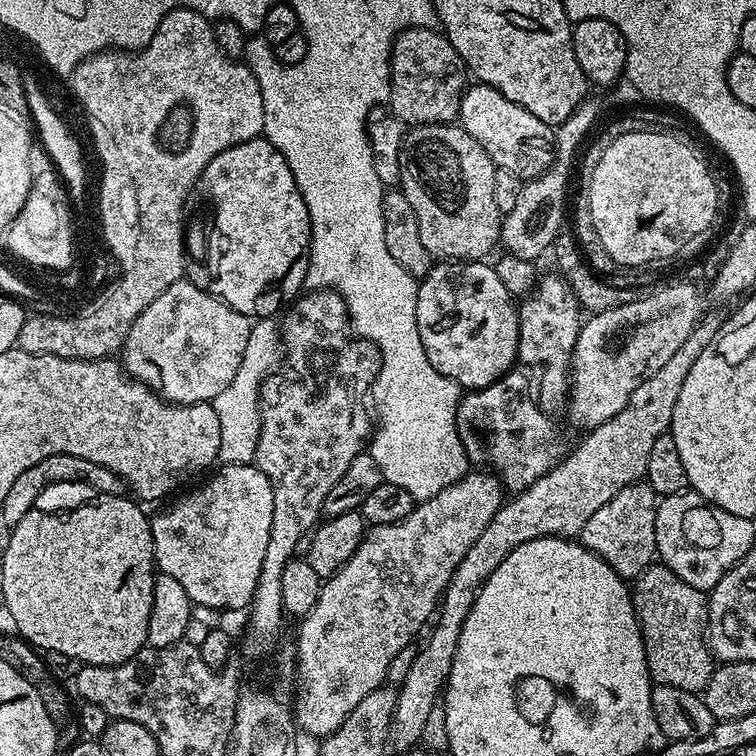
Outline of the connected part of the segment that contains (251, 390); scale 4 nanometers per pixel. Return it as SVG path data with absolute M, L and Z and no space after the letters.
M272 318L257 319L250 330L246 354L242 354L242 362L238 366L238 374L234 374L234 382L230 382L230 386L226 386L226 390L222 390L218 398L210 401L214 414L218 414L218 427L222 430L221 465L250 464L255 461L260 433L260 386L281 364L282 332L277 321Z

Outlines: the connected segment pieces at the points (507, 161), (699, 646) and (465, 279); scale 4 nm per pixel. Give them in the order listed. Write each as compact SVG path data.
M479 82L473 83L473 85L473 88L472 85L465 87L464 97L460 99L458 124L459 127L466 130L466 134L470 134L470 138L474 138L474 142L478 142L478 146L482 146L482 150L486 150L486 154L490 154L490 158L497 168L510 170L510 174L518 174L521 181L525 181L541 176L547 168L552 167L554 159L553 129L538 118L534 118L534 114L530 114L530 110L510 102L510 98L502 98L502 94L498 94L498 90Z
M653 562L646 570L642 570L642 574L635 576L631 581L630 591L634 614L640 624L640 637L644 643L648 675L653 685L665 684L674 686L678 690L703 693L714 667L714 657L712 651L708 649L706 635L708 630L707 595L699 592L694 586L690 586L690 582L682 582L682 578L678 578L678 574L670 571L663 562Z
M436 262L431 270L419 281L418 284L418 306L416 307L416 321L418 322L418 338L422 338L422 350L426 350L426 358L430 358L430 366L438 370L446 378L450 378L454 383L460 385L461 389L471 390L473 388L485 388L498 378L502 378L512 369L512 364L516 361L516 351L518 350L518 326L520 325L520 313L517 301L508 293L506 286L502 286L498 278L495 267L488 262Z

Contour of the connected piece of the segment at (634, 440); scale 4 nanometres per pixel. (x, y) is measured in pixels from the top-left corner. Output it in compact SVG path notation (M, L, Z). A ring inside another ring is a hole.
M709 311L701 317L696 329L678 346L675 354L662 366L662 370L654 370L634 394L630 394L630 402L614 418L602 422L602 426L591 429L588 436L576 449L569 451L564 459L551 468L538 482L534 482L524 492L517 492L507 502L501 504L498 514L490 518L490 526L478 534L478 538L466 550L466 558L458 562L450 582L444 588L443 597L438 605L438 617L427 633L428 641L417 651L414 663L410 666L406 678L396 688L396 705L392 715L392 725L388 739L391 747L397 748L400 754L407 753L409 748L417 747L422 738L422 729L430 710L441 699L448 683L448 675L454 662L454 650L458 650L458 634L462 630L462 622L466 622L466 614L474 604L477 590L498 570L502 558L510 554L522 542L530 542L534 538L547 536L579 537L582 526L593 516L618 490L628 484L643 481L648 475L650 449L660 436L671 429L674 402L678 402L678 390L682 390L682 382L686 382L686 374L690 374L690 366L698 362L698 354L718 334L722 316Z

